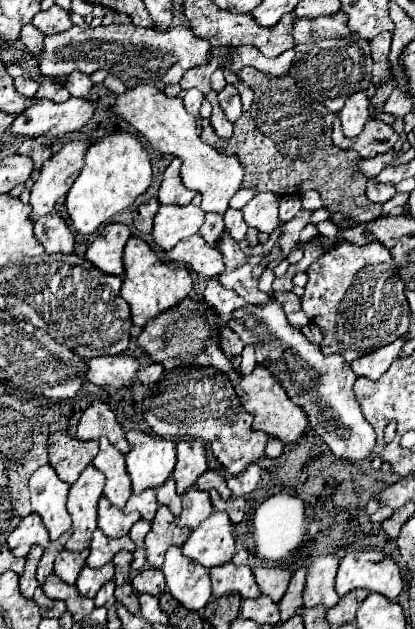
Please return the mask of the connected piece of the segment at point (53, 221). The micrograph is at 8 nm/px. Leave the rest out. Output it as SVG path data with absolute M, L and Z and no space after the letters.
M59 212L45 214L43 218L39 218L33 230L35 230L35 238L45 246L49 254L53 252L71 254L73 252L73 244L75 244L73 234Z

